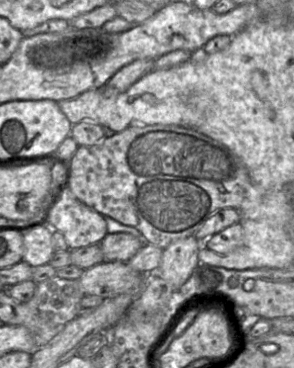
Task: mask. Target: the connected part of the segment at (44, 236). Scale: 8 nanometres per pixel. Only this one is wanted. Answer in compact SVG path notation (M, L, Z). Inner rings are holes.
M38 226L23 232L23 261L32 267L48 264L56 253L52 241L53 232L49 226Z

